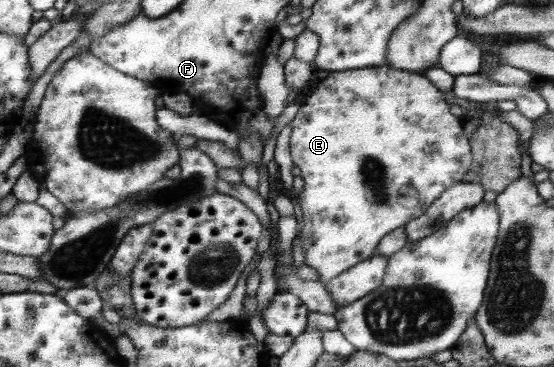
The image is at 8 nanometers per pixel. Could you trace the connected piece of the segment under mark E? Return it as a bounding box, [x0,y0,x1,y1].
[288,64,472,283]

